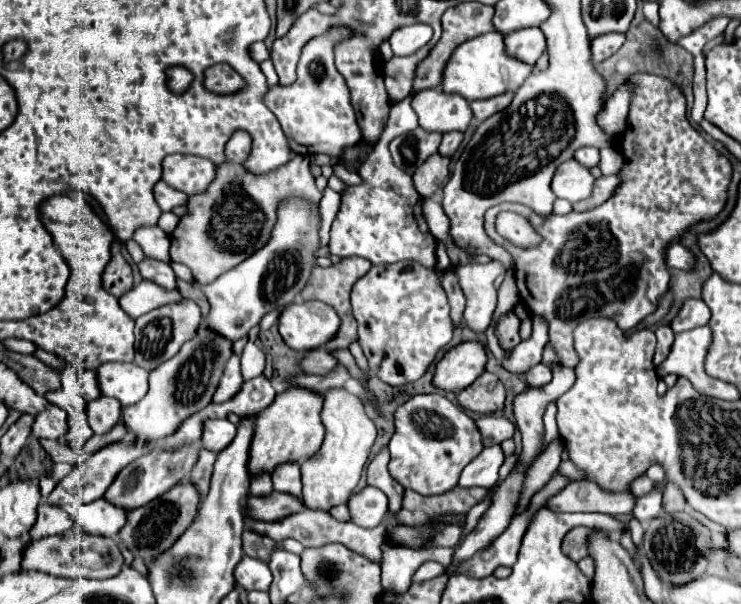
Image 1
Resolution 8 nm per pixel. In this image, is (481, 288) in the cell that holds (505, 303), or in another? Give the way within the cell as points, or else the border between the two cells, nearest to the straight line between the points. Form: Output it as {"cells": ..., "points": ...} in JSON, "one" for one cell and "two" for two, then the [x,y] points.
{"cells":"two","points":[[485,336],[488,327],[491,325],[493,314],[497,307],[497,289]]}

